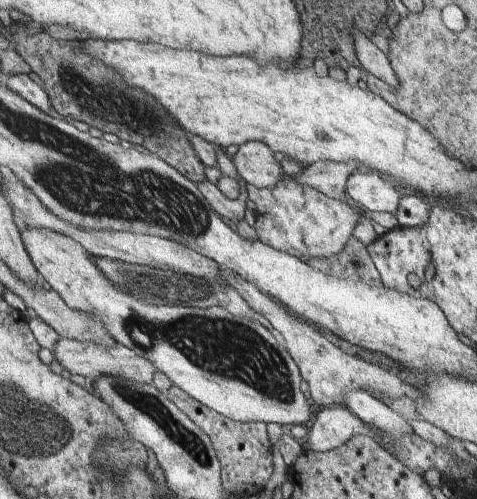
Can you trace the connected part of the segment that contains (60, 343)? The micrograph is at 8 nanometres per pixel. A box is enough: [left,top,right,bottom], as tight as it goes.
[53,338,157,384]

